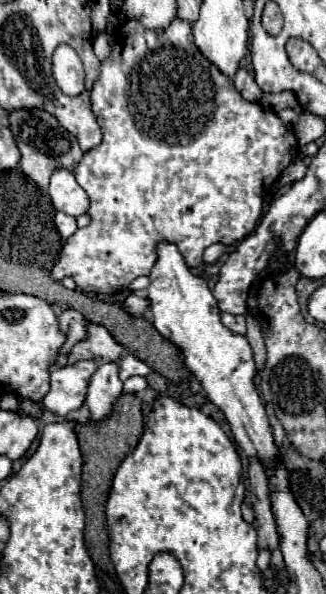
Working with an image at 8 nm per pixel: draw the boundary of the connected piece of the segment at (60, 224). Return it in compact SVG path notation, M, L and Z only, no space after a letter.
M57 213L57 215L55 215L55 225L57 225L57 231L61 233L63 239L71 237L71 235L77 231L77 221L75 221L75 217L65 215L65 213Z

